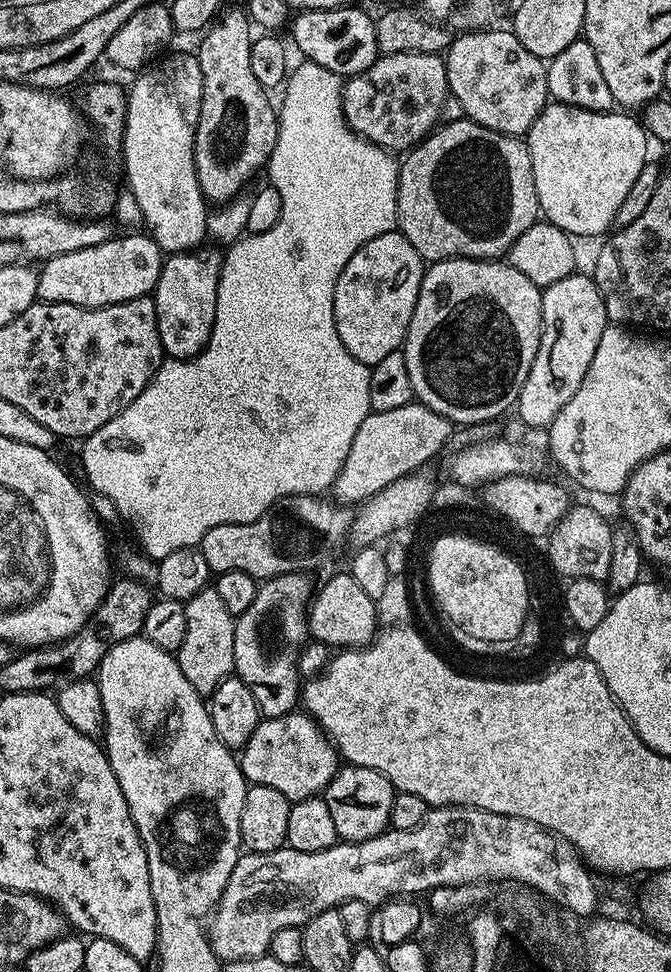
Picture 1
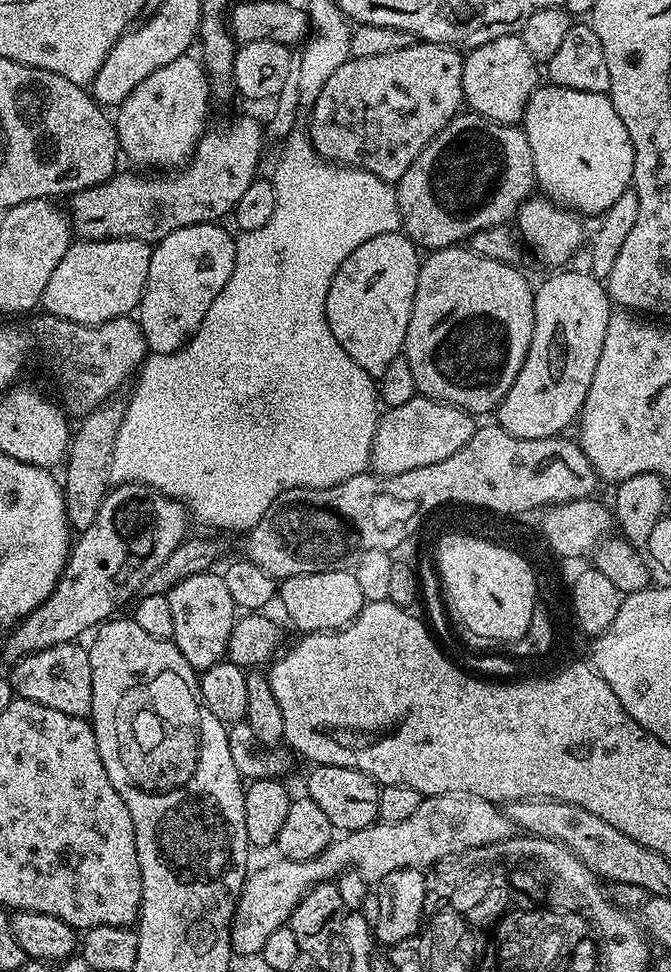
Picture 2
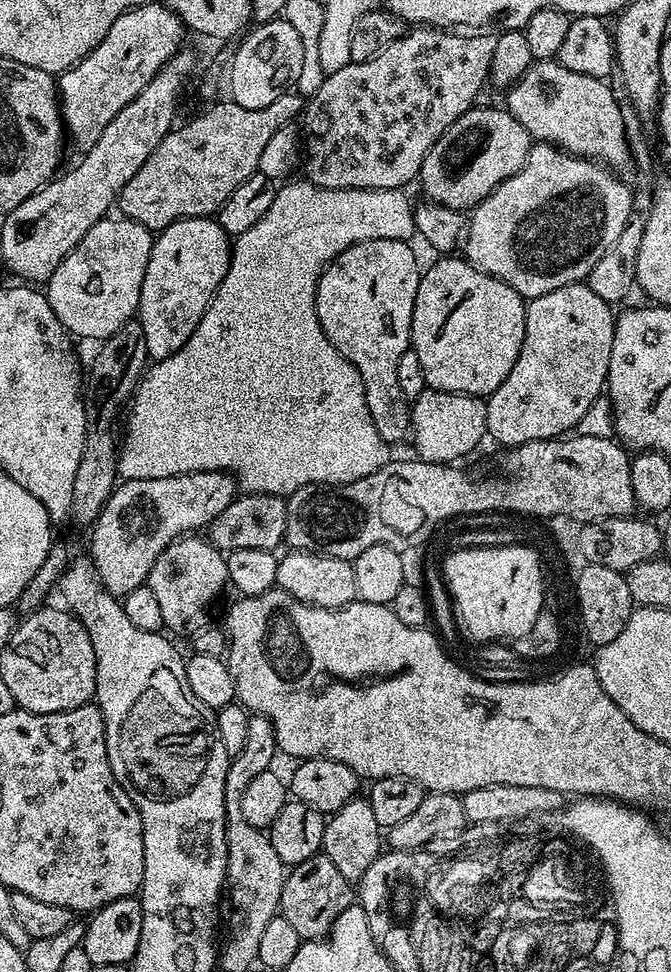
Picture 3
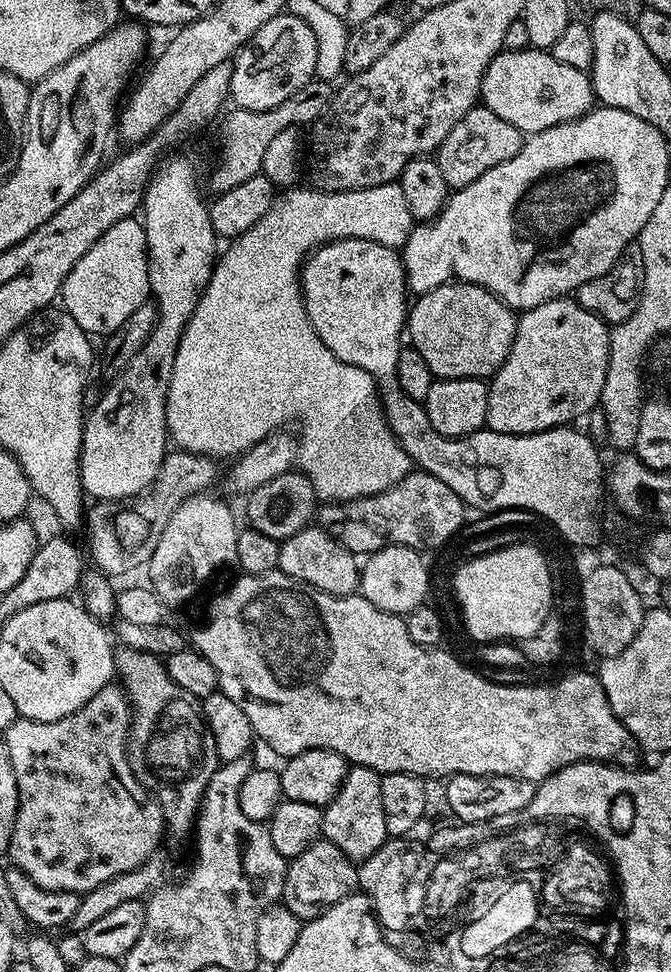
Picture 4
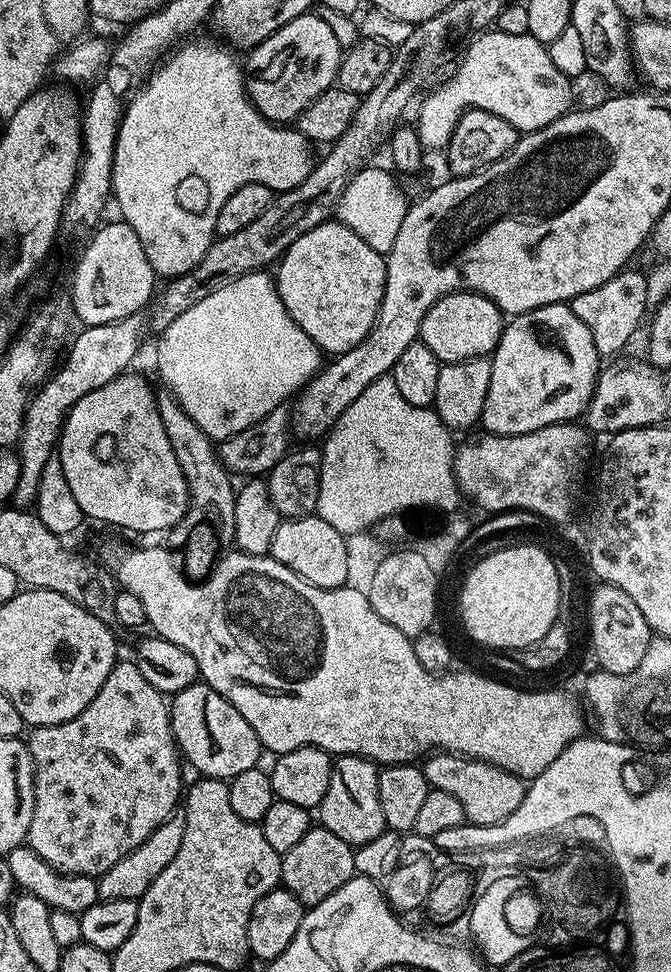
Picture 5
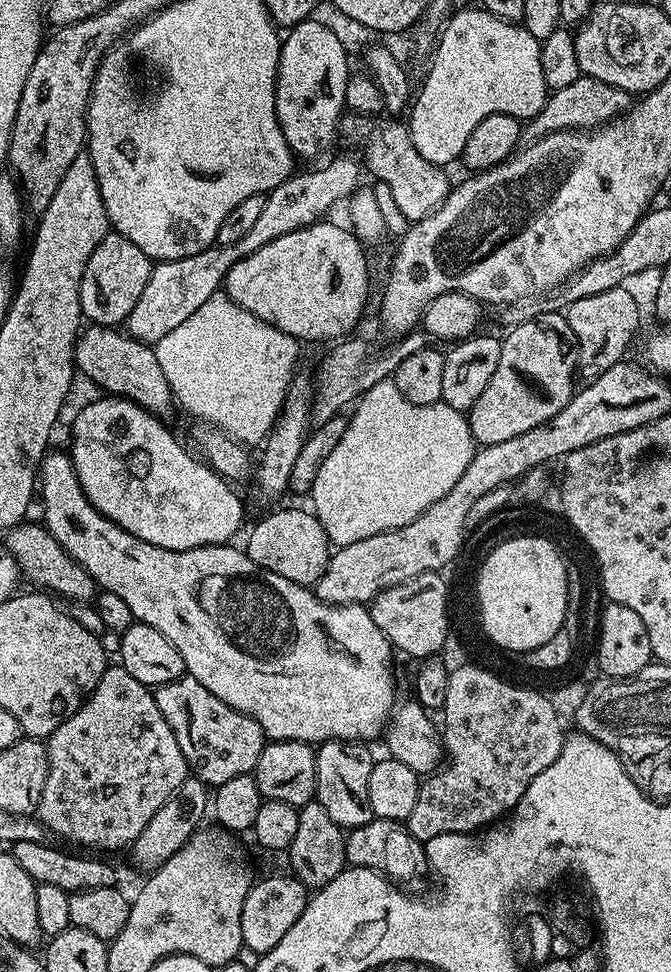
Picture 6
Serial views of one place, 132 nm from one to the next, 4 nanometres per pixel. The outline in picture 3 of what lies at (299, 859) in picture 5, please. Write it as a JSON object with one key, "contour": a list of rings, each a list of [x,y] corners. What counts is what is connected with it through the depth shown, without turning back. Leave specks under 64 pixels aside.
{"contour":[[[317,854],[311,856],[306,862],[295,865],[295,867],[285,875],[279,915],[284,916],[286,922],[290,922],[290,926],[294,926],[294,930],[298,930],[301,941],[322,940],[327,937],[328,931],[334,926],[338,914],[342,914],[342,910],[346,910],[353,903],[353,881],[345,878],[340,871],[335,868],[334,862],[330,862],[330,858],[326,858],[323,854]]]}

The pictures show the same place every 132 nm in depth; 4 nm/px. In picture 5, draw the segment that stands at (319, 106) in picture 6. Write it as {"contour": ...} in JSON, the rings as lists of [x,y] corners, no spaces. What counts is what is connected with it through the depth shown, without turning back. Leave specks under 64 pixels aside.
{"contour":[[[305,14],[286,22],[270,38],[247,53],[248,98],[267,120],[281,126],[295,121],[327,88],[337,83],[342,49],[338,38],[319,14]]]}

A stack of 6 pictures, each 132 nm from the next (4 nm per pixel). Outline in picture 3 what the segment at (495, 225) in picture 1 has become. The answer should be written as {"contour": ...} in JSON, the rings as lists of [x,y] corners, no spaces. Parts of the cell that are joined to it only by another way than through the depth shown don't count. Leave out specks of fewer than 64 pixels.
{"contour":[[[480,107],[469,108],[466,114],[462,114],[462,118],[454,122],[454,126],[446,130],[446,134],[442,134],[442,138],[438,138],[438,142],[434,142],[434,146],[430,146],[430,154],[426,154],[418,177],[418,185],[420,184],[421,190],[425,192],[424,196],[429,201],[444,207],[471,210],[481,204],[499,184],[506,182],[506,178],[522,170],[526,154],[534,143],[532,135],[522,126],[522,122],[515,120],[503,107]]]}

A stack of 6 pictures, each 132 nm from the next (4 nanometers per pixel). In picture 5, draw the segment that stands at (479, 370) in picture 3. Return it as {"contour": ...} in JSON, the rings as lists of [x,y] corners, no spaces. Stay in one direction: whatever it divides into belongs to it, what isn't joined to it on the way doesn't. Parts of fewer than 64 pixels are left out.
{"contour":[[[451,292],[426,310],[418,340],[434,350],[441,364],[462,362],[475,356],[488,358],[496,351],[505,323],[500,308],[490,298],[477,292]]]}

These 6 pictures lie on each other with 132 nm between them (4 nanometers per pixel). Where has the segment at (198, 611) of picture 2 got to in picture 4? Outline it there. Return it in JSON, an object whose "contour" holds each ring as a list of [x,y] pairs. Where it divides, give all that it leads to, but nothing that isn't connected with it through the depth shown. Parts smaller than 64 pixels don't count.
{"contour":[[[197,494],[186,498],[178,510],[166,522],[166,530],[162,530],[158,538],[158,546],[154,546],[152,556],[149,558],[146,571],[148,571],[147,583],[158,594],[158,598],[163,602],[165,609],[172,610],[179,604],[187,602],[191,596],[196,596],[200,592],[200,583],[208,580],[219,568],[224,568],[236,564],[238,558],[238,523],[236,516],[228,509],[228,504],[224,500],[219,500],[210,494]]]}

